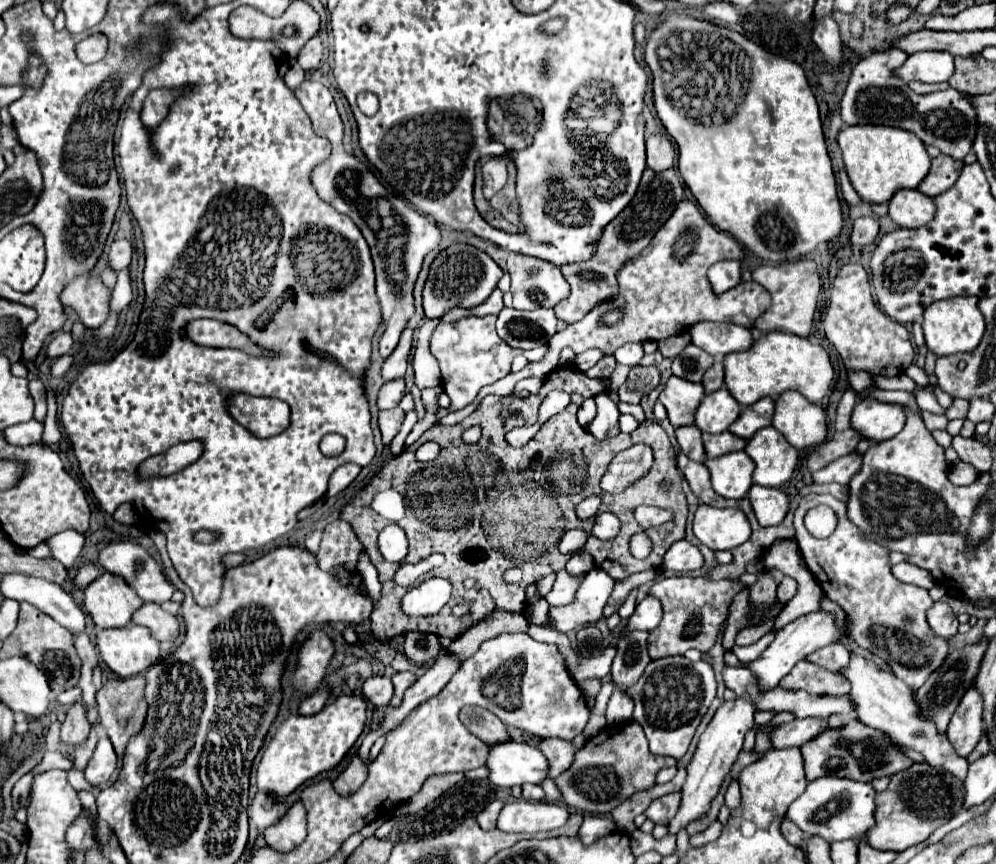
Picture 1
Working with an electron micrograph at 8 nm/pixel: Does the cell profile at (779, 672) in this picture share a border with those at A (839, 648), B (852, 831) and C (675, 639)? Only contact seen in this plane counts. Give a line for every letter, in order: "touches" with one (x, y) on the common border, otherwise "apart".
A: touches (822, 647)
B: apart
C: apart

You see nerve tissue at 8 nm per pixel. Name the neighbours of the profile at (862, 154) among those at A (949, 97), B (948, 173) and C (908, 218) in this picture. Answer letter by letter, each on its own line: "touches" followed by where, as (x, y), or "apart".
A: touches (889, 125)
B: touches (926, 175)
C: touches (901, 189)

